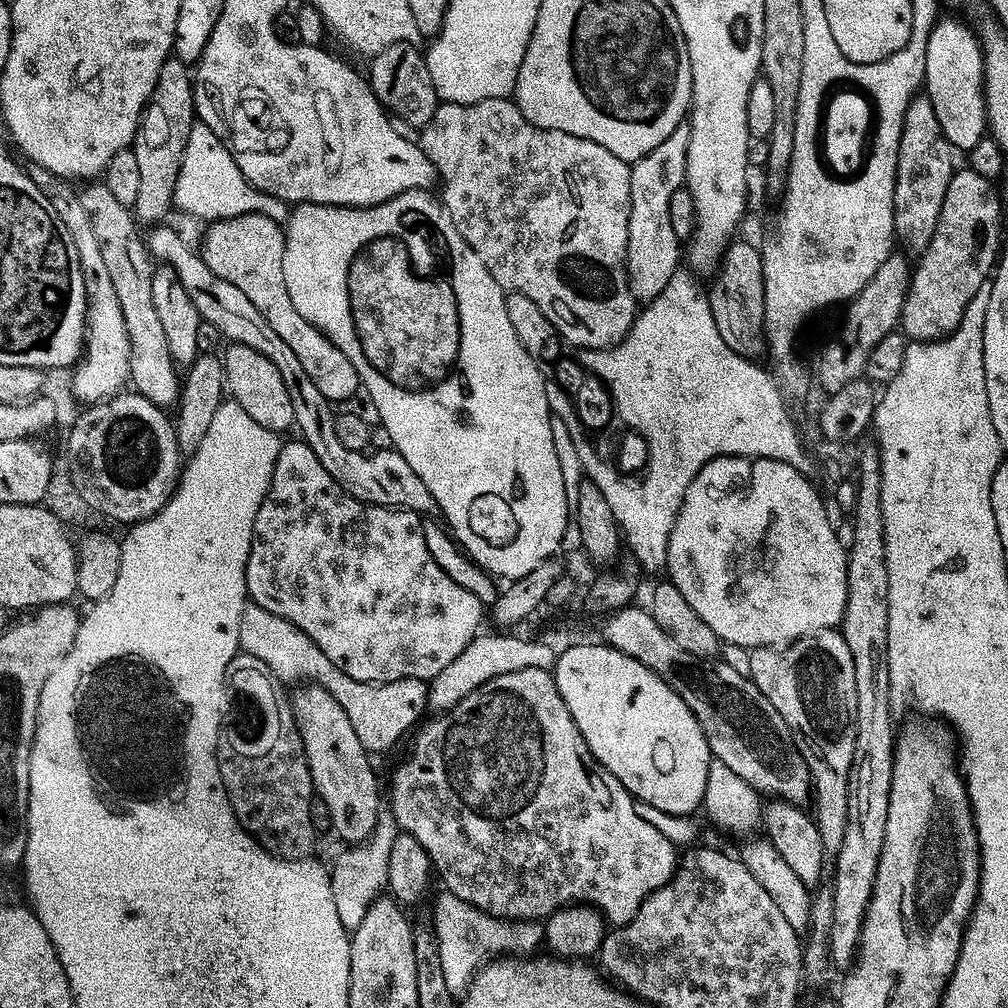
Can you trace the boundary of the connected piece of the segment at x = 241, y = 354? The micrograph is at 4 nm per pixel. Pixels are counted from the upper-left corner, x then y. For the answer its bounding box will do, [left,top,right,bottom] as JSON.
[222,343,294,434]

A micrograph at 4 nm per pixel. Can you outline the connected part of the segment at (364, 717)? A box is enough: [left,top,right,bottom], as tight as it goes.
[239,603,428,754]

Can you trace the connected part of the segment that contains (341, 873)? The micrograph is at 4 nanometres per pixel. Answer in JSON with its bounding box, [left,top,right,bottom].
[330,804,399,932]

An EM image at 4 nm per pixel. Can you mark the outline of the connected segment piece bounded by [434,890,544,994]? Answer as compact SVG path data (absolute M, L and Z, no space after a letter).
M444 890L441 893L436 900L434 931L446 986L450 986L454 994L467 992L468 983L475 976L476 969L487 964L490 958L500 958L505 954L532 954L536 947L544 944L543 923L535 920L499 920L452 892Z

